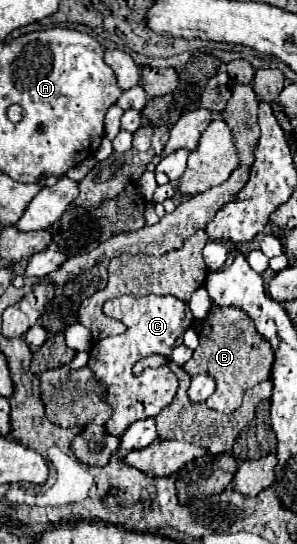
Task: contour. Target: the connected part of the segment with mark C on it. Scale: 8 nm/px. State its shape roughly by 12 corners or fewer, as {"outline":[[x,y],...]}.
{"outline":[[170,295],[116,297],[104,313],[126,333],[94,343],[88,367],[114,407],[110,435],[156,417],[178,379],[168,363],[194,317]]}

